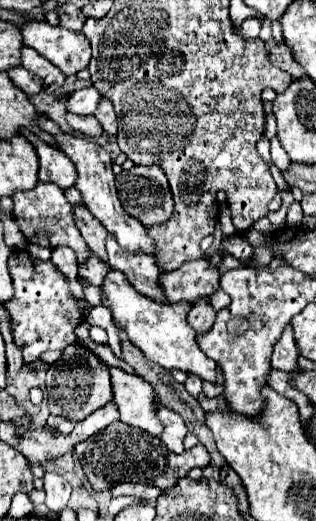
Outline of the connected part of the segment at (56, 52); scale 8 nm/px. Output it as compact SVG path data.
M37 20L23 24L21 32L25 46L37 50L67 76L87 68L91 60L91 44L81 32L71 32L63 26L51 26L49 22Z

